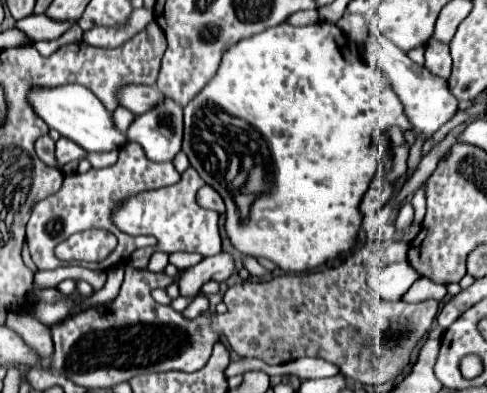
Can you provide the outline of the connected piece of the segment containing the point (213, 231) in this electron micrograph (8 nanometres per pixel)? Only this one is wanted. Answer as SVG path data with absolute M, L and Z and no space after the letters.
M189 167L183 175L181 181L169 187L161 187L155 191L145 191L135 197L131 197L113 217L115 225L123 233L131 235L153 235L157 239L155 247L143 247L139 253L133 253L129 259L129 265L135 269L143 269L149 261L149 257L157 251L161 253L177 253L177 251L187 251L187 253L199 253L201 257L217 255L223 251L221 245L221 235L219 235L219 215L211 209L199 207L197 203L197 191L203 187L203 179L199 173Z

